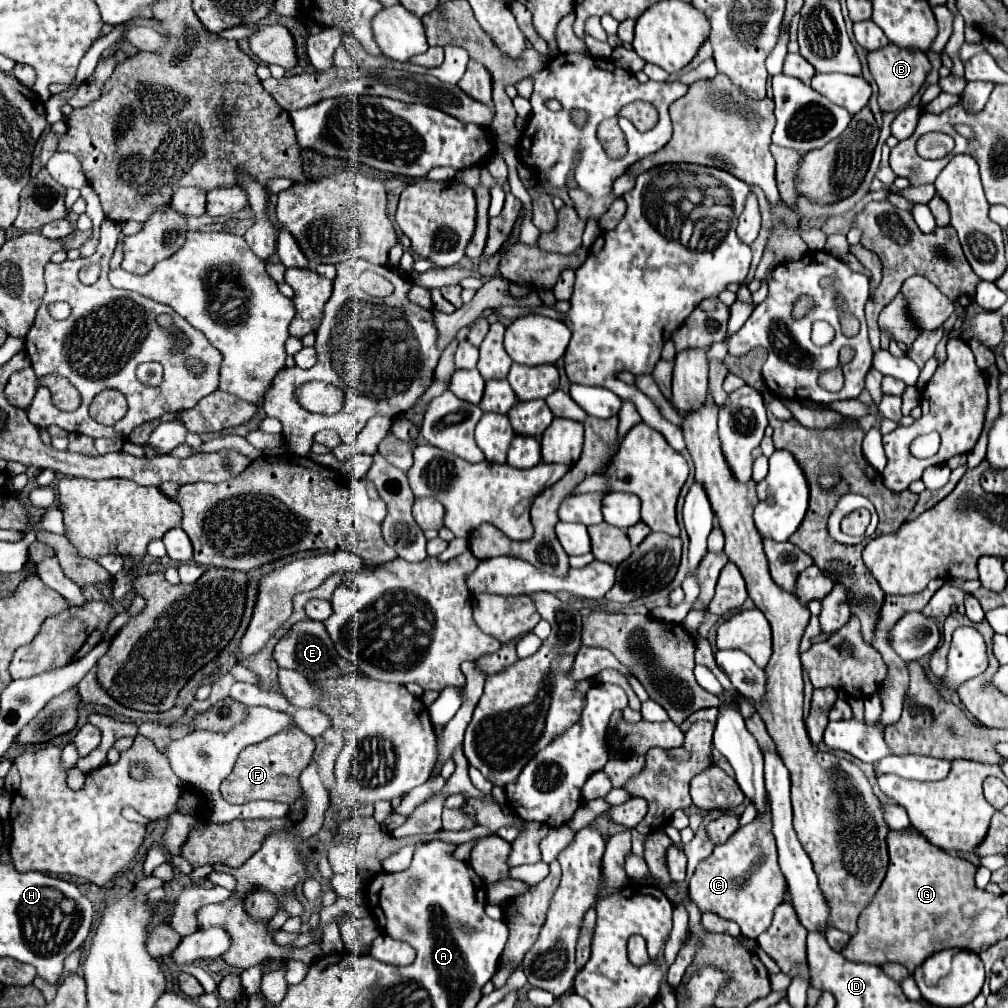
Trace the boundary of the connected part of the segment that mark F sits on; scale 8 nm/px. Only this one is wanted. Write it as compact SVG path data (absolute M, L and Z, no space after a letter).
M293 726L263 740L261 744L247 746L239 754L229 778L223 780L221 796L229 804L245 804L251 800L275 800L291 804L301 794L299 774L309 766L313 750L315 750L313 738Z

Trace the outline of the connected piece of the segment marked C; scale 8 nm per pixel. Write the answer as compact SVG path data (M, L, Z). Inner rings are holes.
M767 806L767 818L759 818L757 814L751 824L739 828L725 844L715 846L713 854L697 866L689 882L689 894L701 912L711 910L733 920L747 938L757 938L771 926L773 910L783 902L785 886L777 864L775 838L771 834L771 810Z

